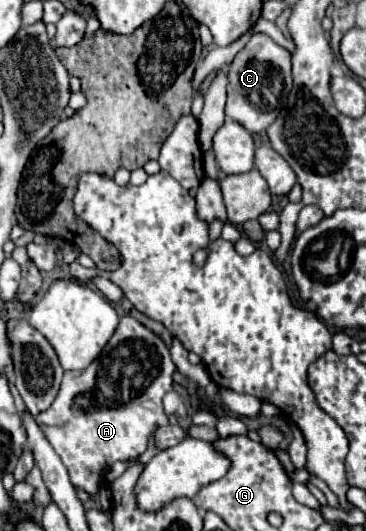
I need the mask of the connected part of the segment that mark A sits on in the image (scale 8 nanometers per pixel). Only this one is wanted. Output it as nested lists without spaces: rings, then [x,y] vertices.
[[[130,315],[120,319],[116,333],[86,371],[64,373],[56,401],[36,417],[36,423],[60,455],[76,489],[96,495],[106,465],[136,459],[146,451],[152,431],[169,423],[162,400],[172,391],[174,373],[168,345]]]

